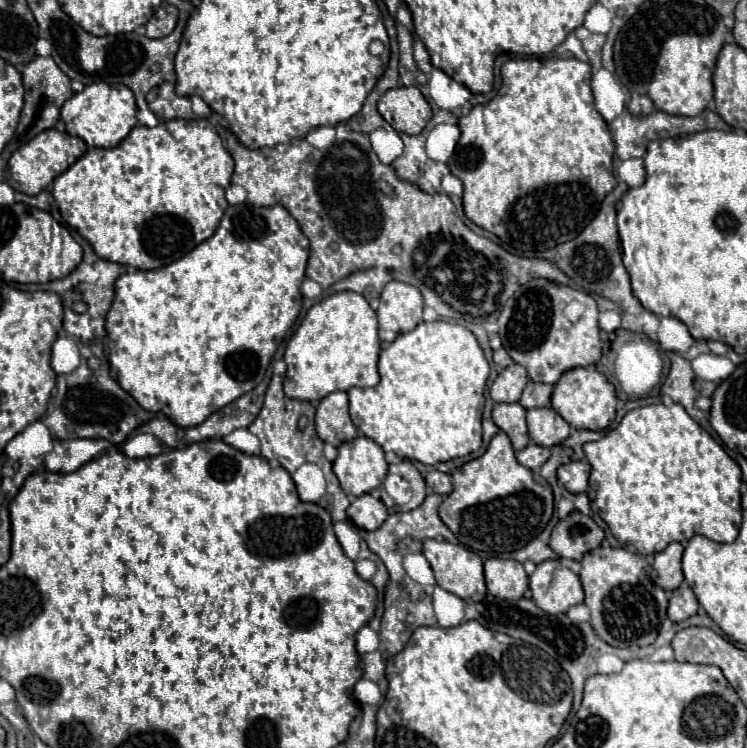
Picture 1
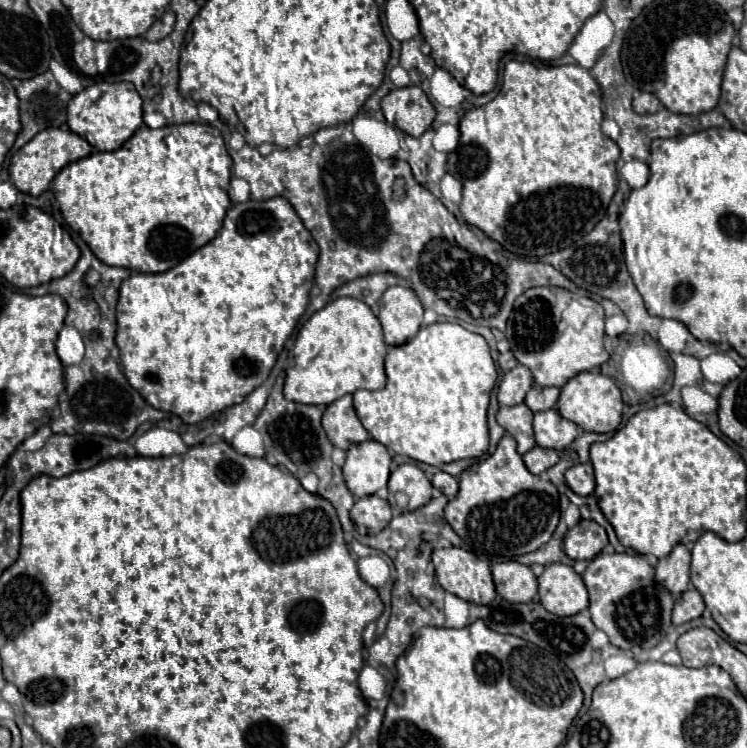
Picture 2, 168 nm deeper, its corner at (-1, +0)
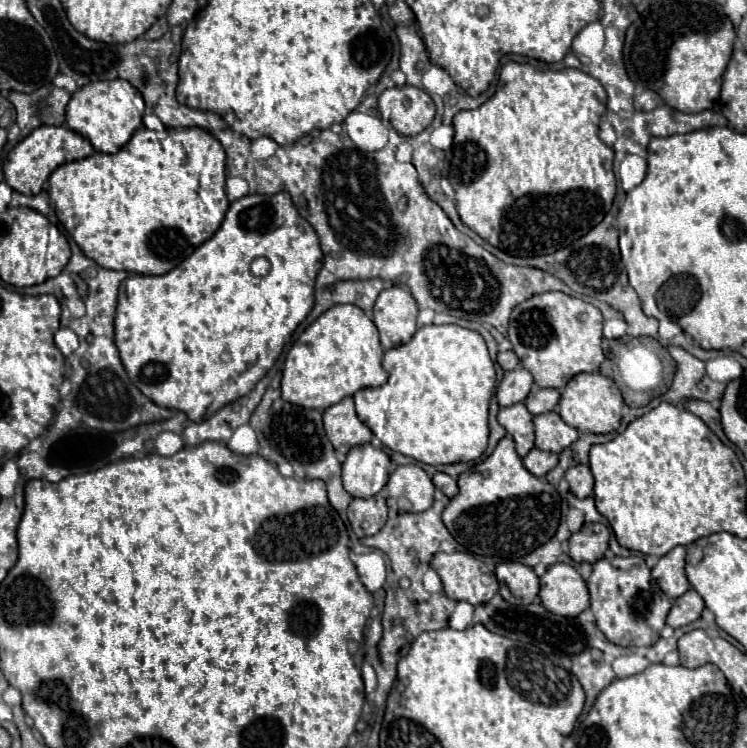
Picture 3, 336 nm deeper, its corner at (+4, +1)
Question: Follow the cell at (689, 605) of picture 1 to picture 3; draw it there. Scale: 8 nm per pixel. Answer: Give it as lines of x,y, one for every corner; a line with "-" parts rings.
691,588
681,598
673,600
673,608
671,608
669,616
667,616
667,624
671,628
683,628
683,626
695,622
701,616
703,608
705,608
703,598

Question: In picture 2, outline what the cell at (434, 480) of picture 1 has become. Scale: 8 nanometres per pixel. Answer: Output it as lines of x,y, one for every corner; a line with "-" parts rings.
438,471
434,477
432,477
432,485
436,489
440,489
448,499
452,499
456,493
458,493
458,479
444,473
444,471

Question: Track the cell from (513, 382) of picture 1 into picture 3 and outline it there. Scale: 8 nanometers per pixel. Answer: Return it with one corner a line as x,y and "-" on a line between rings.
515,368
513,372
505,372
503,382
497,388
499,406
513,406
523,402
533,386
533,376
525,368

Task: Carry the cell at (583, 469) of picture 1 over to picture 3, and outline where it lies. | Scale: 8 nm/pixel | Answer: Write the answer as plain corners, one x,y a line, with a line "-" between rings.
577,464
569,468
569,472
565,474
565,480
569,482
569,488
577,498
587,498
593,494
593,474
589,466

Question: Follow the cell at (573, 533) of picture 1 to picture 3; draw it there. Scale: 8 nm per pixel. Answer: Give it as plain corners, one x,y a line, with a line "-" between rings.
585,524
569,538
569,556
575,562
597,562
609,548
609,530
605,524

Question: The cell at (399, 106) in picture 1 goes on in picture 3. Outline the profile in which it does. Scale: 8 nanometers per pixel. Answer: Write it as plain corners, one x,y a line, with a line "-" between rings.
415,86
387,88
378,97
378,111
403,136
423,132
435,118
435,104
431,96

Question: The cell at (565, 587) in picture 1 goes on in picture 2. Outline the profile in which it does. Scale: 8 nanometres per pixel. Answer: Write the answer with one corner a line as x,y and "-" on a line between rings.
550,563
538,577
538,597
546,611
568,617
588,607
588,591
582,577
564,563

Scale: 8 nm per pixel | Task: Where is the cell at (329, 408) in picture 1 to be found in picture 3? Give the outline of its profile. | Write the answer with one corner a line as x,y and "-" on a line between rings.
343,398
339,404
329,406
323,412
325,432
333,448
341,454
347,454
353,446
371,442
373,432
357,418
353,398

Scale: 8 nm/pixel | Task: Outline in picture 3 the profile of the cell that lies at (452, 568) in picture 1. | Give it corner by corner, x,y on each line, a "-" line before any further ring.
468,551
437,552
431,560
431,568
439,574
445,594
453,600
465,600
477,606
489,602
499,592
495,574

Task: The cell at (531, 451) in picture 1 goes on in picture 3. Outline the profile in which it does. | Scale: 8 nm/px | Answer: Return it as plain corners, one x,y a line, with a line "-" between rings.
533,448
525,458
523,458
523,464
525,468
535,474
535,476
545,476
549,470
553,470
559,462
559,454
553,454
553,452
545,452
545,450
539,450
539,448

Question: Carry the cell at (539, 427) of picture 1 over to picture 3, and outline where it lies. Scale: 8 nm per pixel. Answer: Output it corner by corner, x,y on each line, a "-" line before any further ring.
557,412
535,416
533,422
535,422
535,436
537,436
535,446
539,450
549,450
559,454
579,438
579,432
573,426
565,424

